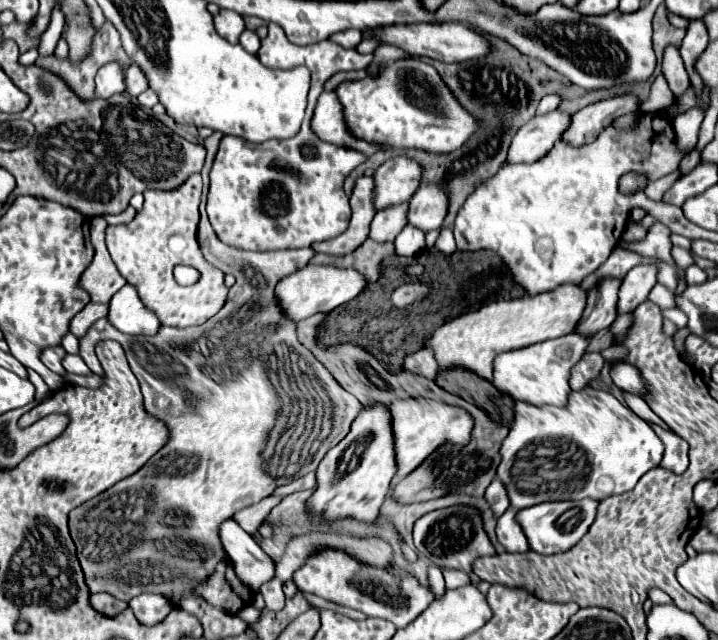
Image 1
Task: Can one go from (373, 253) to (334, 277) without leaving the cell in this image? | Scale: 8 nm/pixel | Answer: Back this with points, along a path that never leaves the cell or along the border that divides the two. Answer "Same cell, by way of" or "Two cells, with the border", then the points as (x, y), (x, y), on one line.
Two cells, with the border (309, 263), (326, 266), (332, 265), (341, 269), (354, 269), (356, 270), (356, 272), (361, 273), (362, 276), (365, 276), (367, 283)

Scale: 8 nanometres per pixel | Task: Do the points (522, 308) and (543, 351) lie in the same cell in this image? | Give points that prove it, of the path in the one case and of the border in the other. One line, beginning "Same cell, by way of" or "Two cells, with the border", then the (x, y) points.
Two cells, with the border (512, 350), (519, 350), (525, 348), (526, 346), (532, 346), (532, 344), (538, 344), (538, 342), (545, 342), (546, 340), (551, 340), (566, 334)

